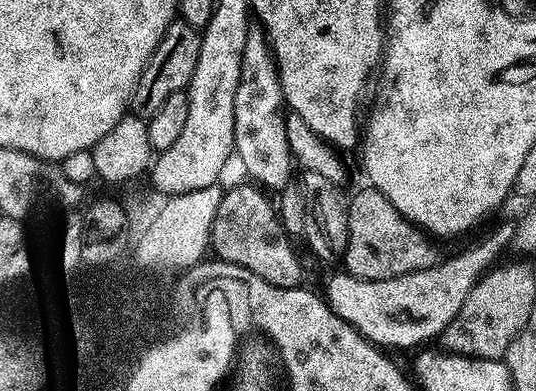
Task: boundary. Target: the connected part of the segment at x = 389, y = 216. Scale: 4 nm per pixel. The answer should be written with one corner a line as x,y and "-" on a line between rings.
366,188
349,198
349,249
344,255
344,269
367,280
387,280
407,272
419,272
437,265
439,255
434,239
420,226
404,218
383,196
383,192

